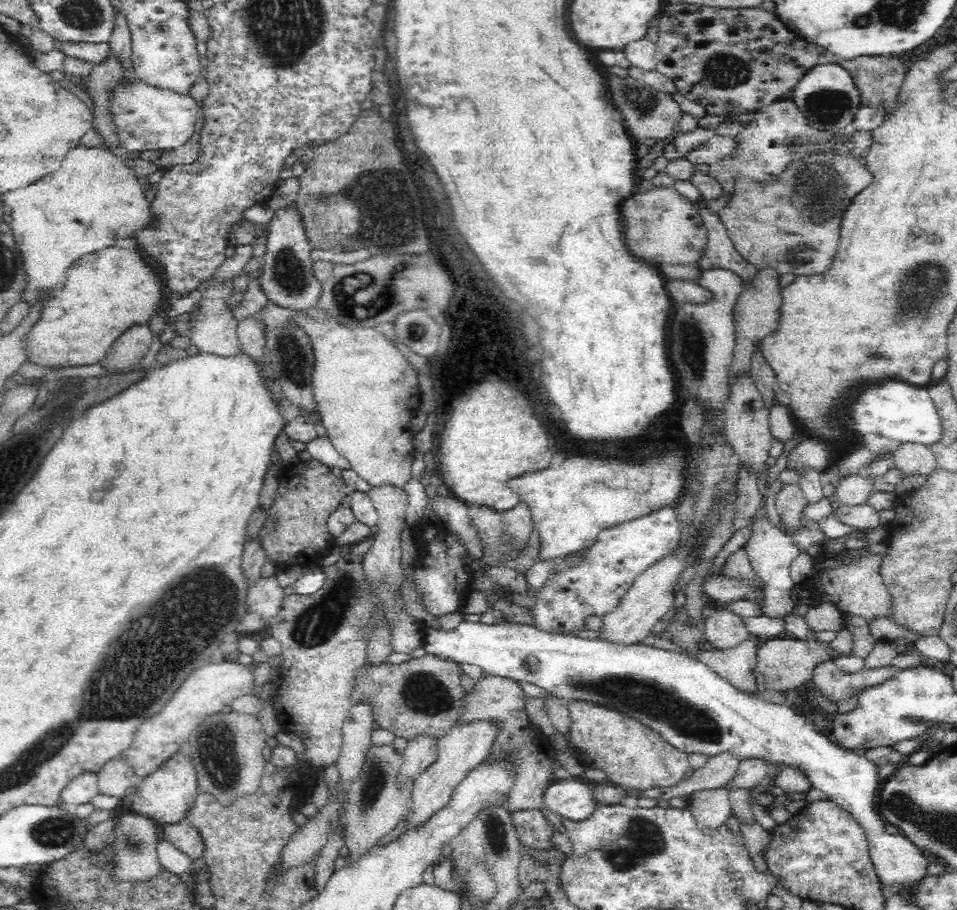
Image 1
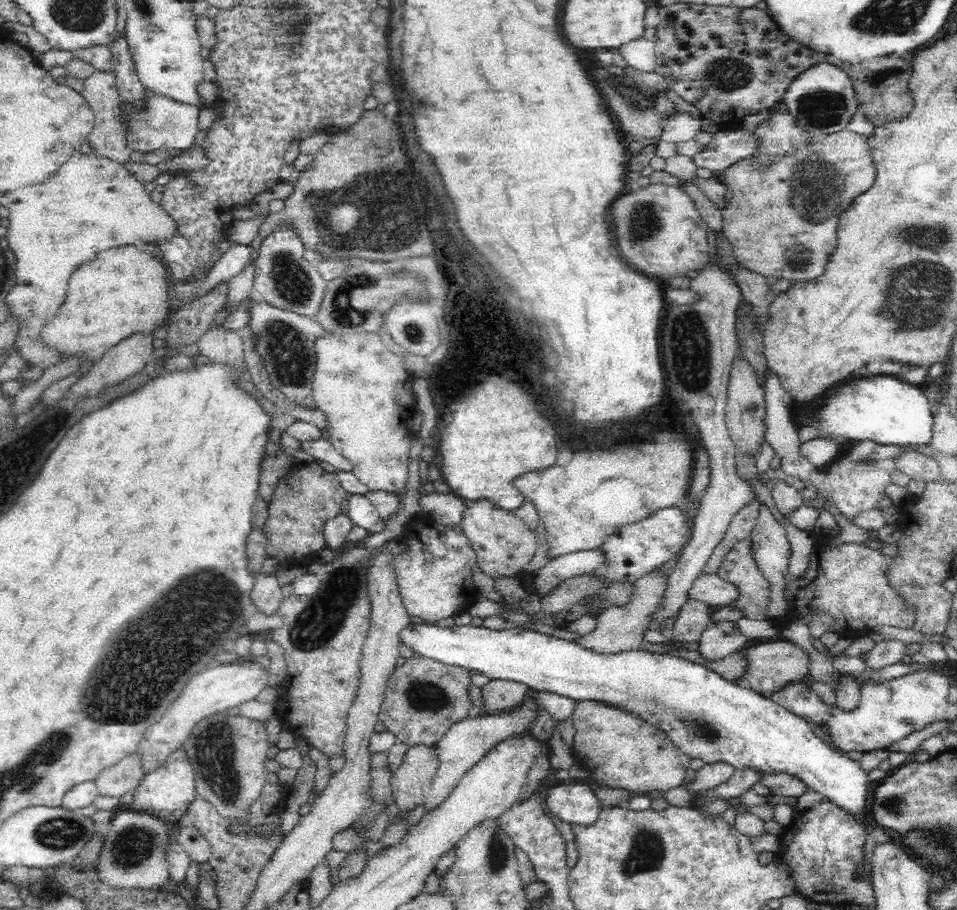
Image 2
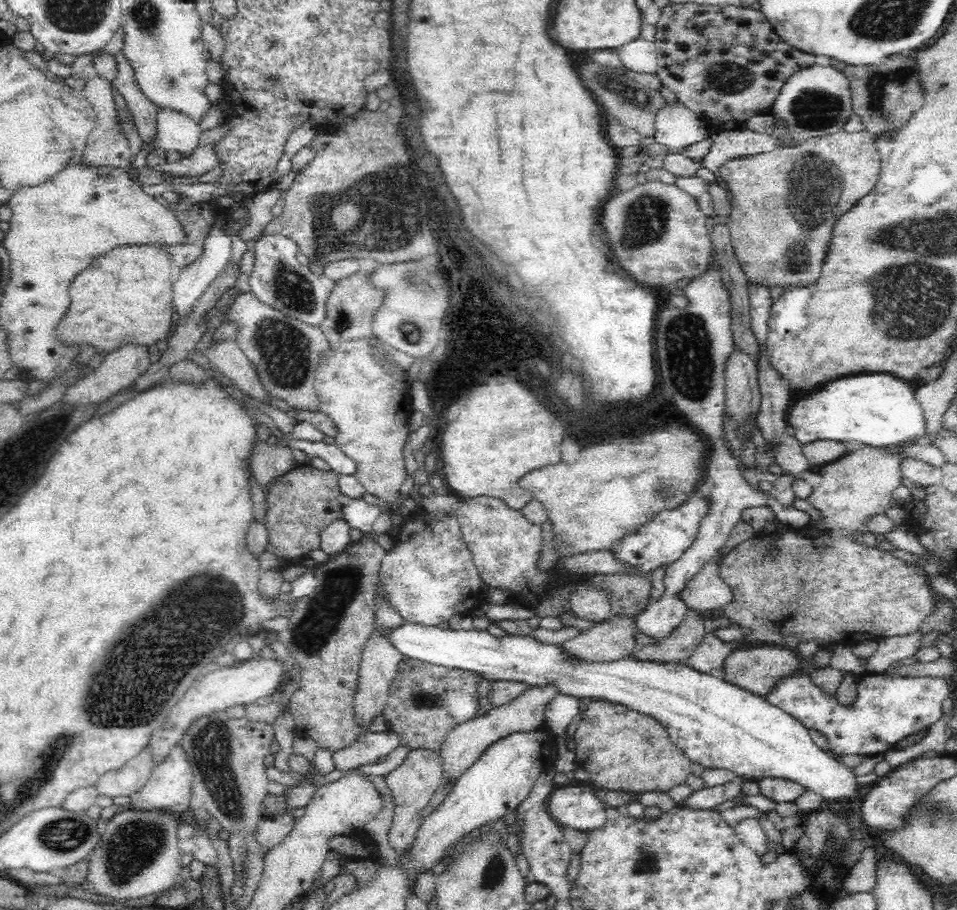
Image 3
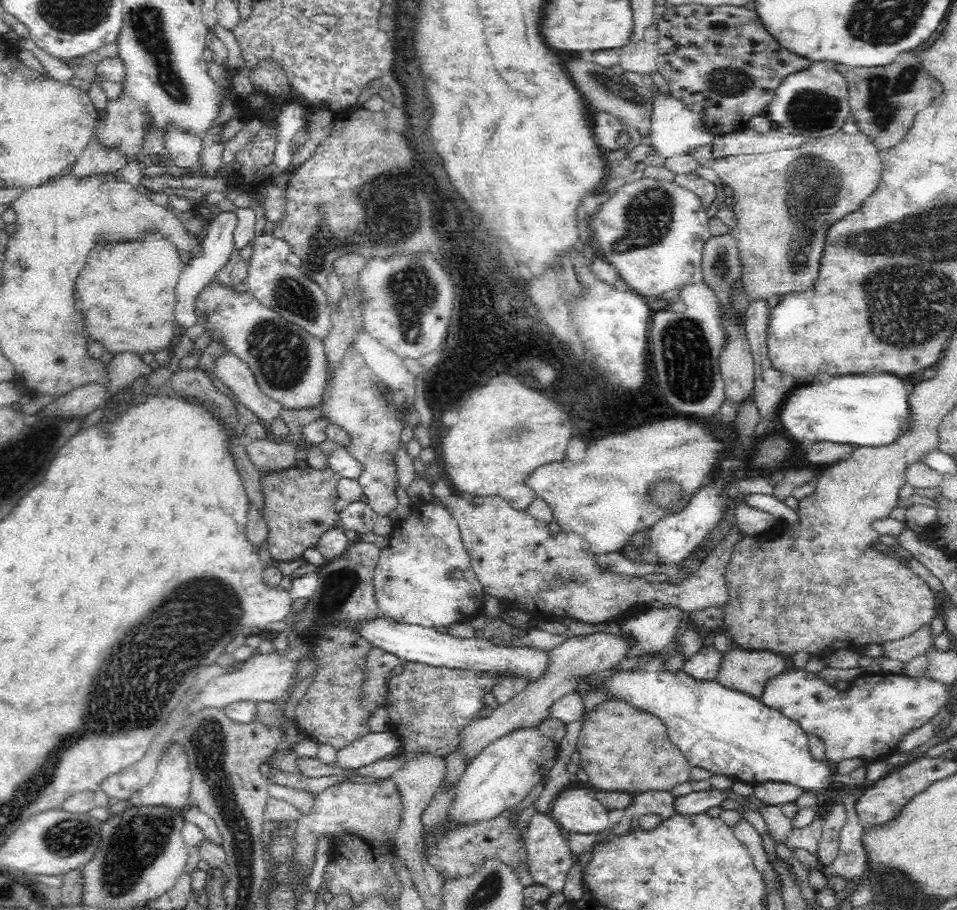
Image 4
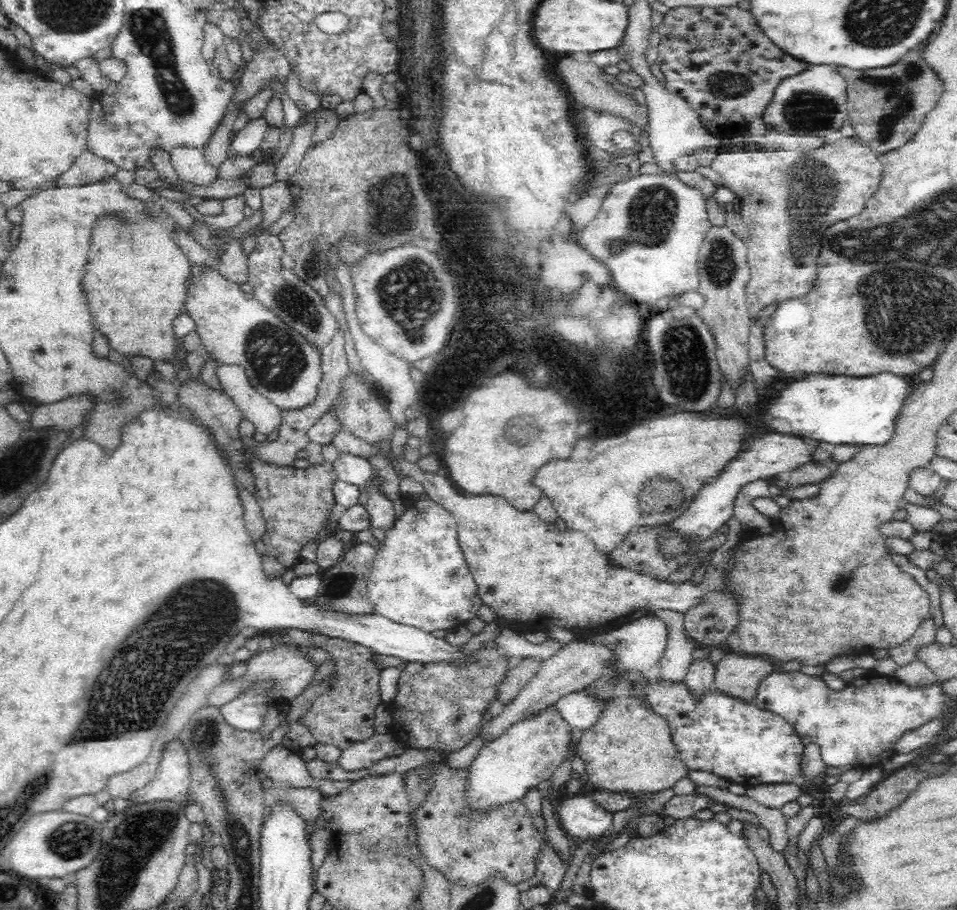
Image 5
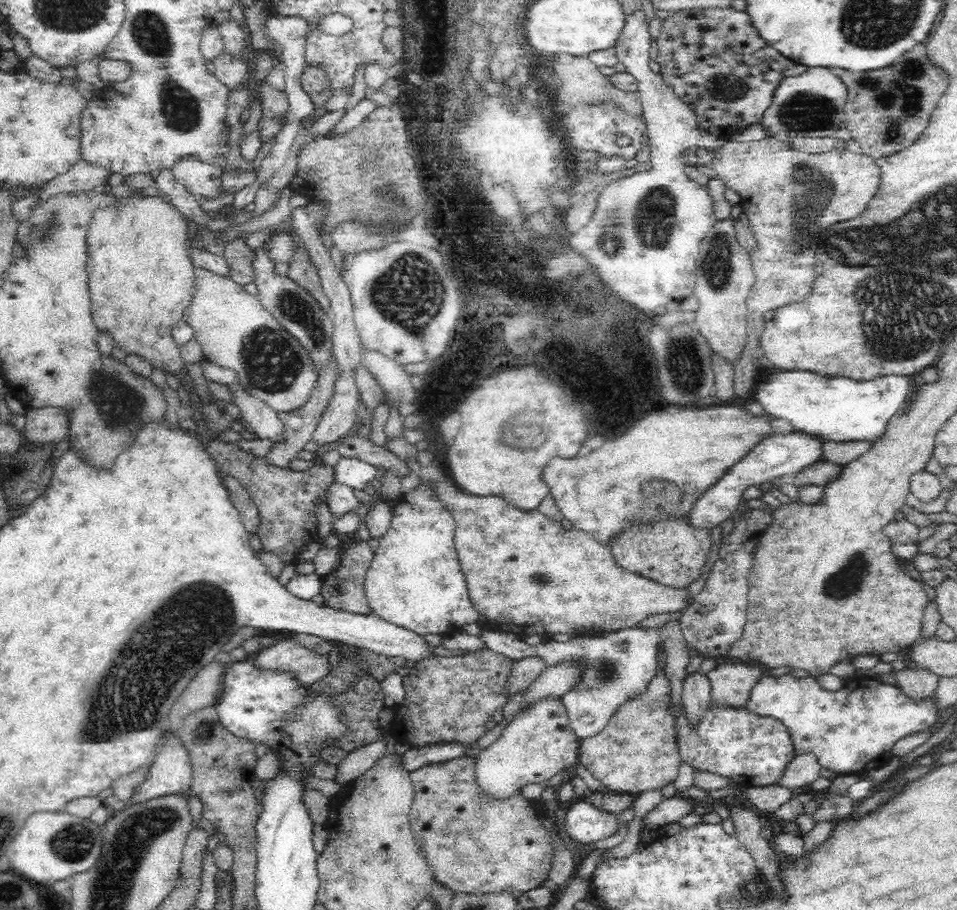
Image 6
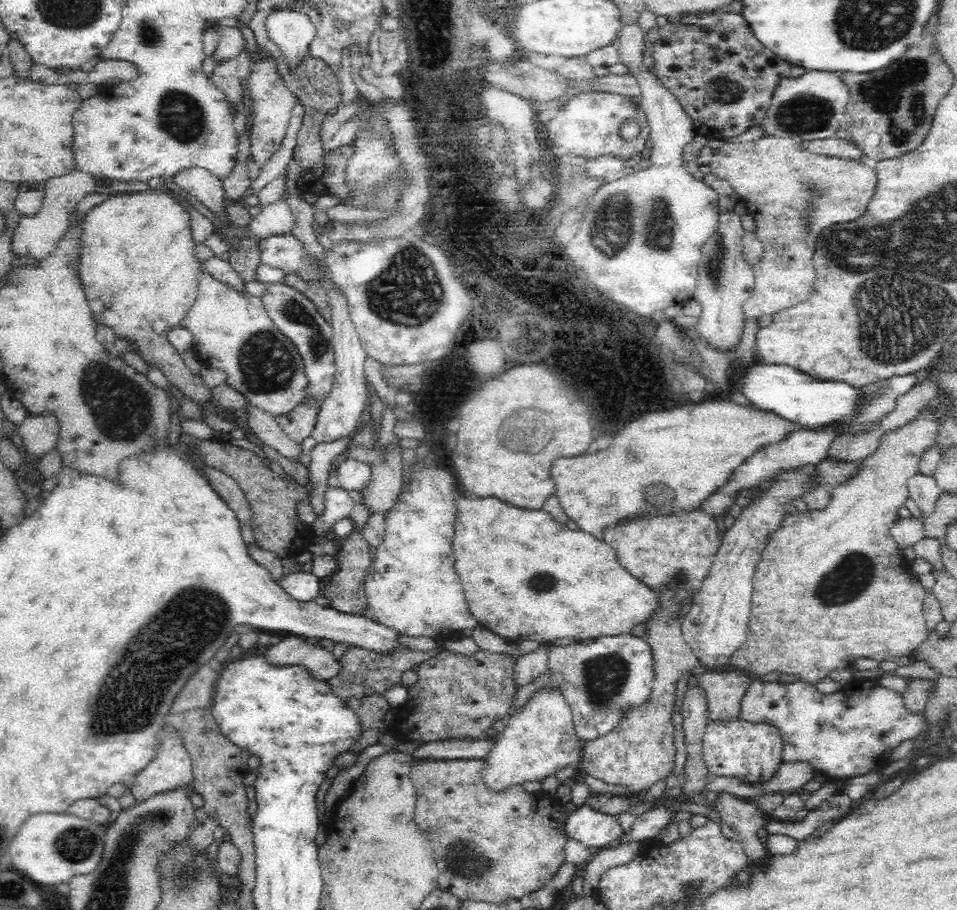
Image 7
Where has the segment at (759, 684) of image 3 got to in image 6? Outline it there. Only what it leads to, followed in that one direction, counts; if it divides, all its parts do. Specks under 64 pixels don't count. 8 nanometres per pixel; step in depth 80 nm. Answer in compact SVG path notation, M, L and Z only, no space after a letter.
M724 659L708 672L711 700L714 703L744 708L750 698L752 687L768 670L756 662Z

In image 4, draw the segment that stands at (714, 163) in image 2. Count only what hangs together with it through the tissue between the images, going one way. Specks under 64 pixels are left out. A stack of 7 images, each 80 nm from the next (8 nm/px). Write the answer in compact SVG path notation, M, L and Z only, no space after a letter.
M743 128L723 135L714 135L712 160L728 158L728 156L738 156L738 154L764 154L780 149L798 148L806 138L792 133L761 132Z

